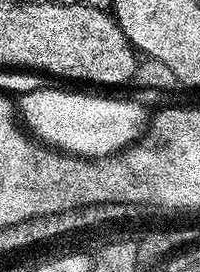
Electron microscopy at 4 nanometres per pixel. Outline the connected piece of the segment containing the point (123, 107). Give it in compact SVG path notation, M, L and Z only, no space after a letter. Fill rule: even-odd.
M50 87L21 96L20 115L43 144L81 157L103 157L123 150L139 138L148 120L147 108L135 98L116 99Z

